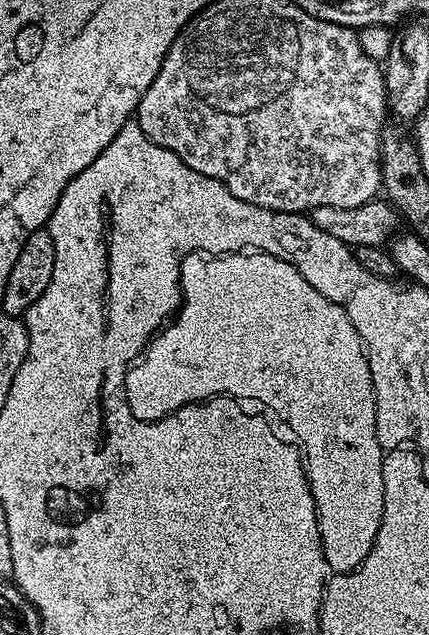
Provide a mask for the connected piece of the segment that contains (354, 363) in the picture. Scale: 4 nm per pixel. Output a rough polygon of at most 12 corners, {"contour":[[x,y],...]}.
{"contour":[[256,251],[182,261],[126,371],[139,417],[213,390],[296,429],[330,574],[383,519],[369,354]]}

